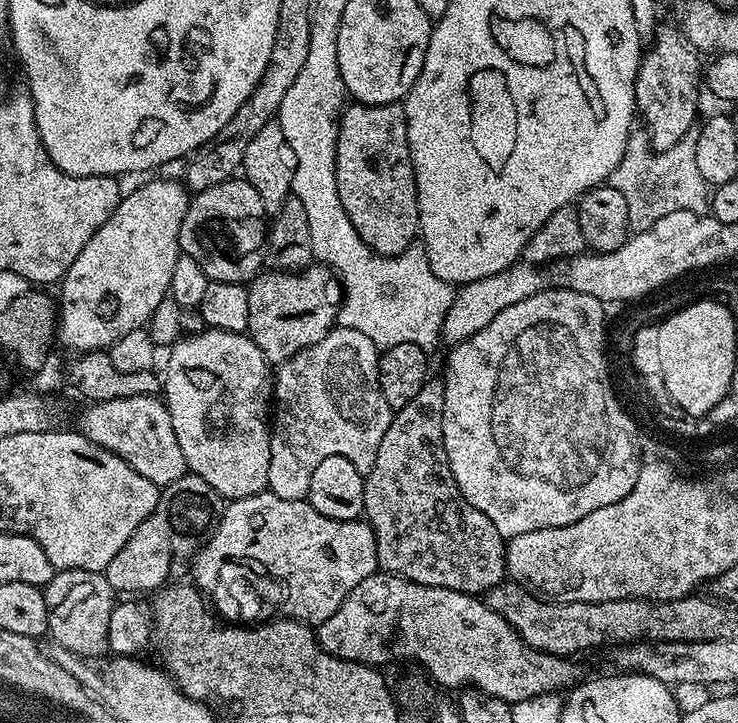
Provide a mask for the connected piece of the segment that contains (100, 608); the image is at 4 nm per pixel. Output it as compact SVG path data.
M66 568L57 571L56 576L43 589L46 598L49 637L53 636L59 647L79 656L99 657L108 642L108 619L118 603L117 593L106 582L103 572Z

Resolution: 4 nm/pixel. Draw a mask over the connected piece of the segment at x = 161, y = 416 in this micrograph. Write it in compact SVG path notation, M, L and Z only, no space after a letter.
M159 395L97 400L87 407L78 425L87 440L110 450L157 486L171 486L184 479L188 463L182 458L182 446L178 446L170 410Z

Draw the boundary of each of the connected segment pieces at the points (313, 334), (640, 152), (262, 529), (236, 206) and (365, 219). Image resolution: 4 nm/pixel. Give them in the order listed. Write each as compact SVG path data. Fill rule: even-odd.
M319 262L299 274L261 271L247 289L250 298L247 335L251 336L272 366L285 364L294 354L314 346L314 342L322 342L340 315L342 285L332 269Z
M633 131L628 138L626 154L614 170L610 181L612 188L626 198L629 229L641 232L658 218L674 214L674 210L703 213L710 204L710 188L702 174L698 174L698 161L694 158L695 139L685 138L670 146L670 150L657 152L649 144L643 131Z
M267 490L231 501L221 511L216 529L190 564L195 587L203 591L211 607L225 621L236 622L241 616L244 622L267 622L281 616L309 626L318 626L330 618L330 614L342 606L350 590L377 571L376 539L367 519L326 518L326 514L318 514L307 499L278 498Z
M233 178L218 182L218 186L210 186L189 199L180 227L180 250L202 266L209 280L247 285L261 271L262 265L255 252L259 248L261 251L265 244L264 203L248 180Z
M352 102L345 107L338 130L336 181L338 198L342 198L342 210L346 210L354 230L358 230L366 246L373 248L379 256L401 256L407 248L413 247L420 231L420 211L414 182L414 166L410 162L410 142L406 138L406 114L403 103Z

